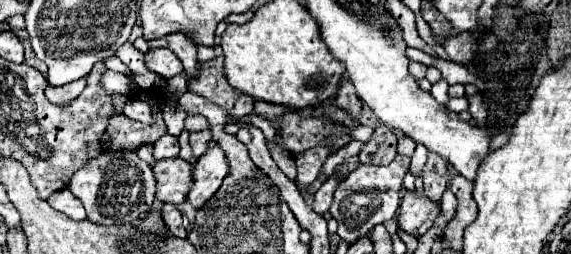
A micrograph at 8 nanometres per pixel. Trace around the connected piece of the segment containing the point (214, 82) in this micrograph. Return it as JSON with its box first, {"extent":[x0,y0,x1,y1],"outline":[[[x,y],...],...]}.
{"extent":[187,56,241,112],"outline":[[[223,56],[199,62],[197,78],[187,80],[187,90],[225,108],[225,112],[233,110],[233,104],[241,94],[239,90],[227,84],[227,78],[223,74]]]}

